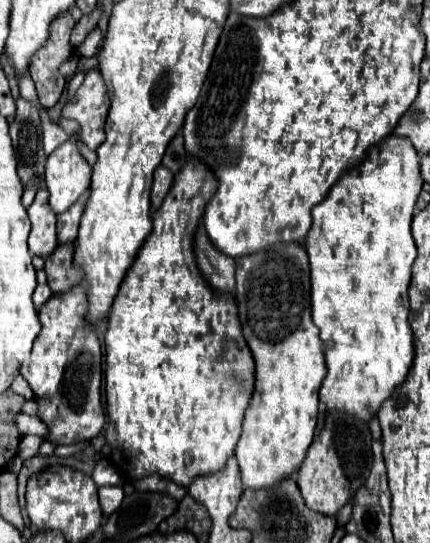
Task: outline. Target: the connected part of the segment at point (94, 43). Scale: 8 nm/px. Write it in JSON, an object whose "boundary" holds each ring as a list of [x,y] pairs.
{"boundary":[[[96,27],[88,34],[85,41],[78,47],[78,52],[82,57],[95,56],[101,44],[103,35],[101,30]]]}

